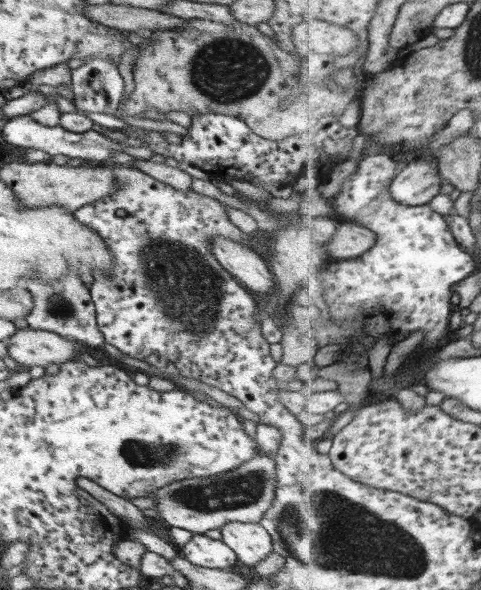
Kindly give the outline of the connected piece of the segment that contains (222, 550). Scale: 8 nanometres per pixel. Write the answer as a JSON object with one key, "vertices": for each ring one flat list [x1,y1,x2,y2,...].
{"vertices":[[193,534,187,543,179,546,179,552,193,565,211,569,230,569,237,560,236,553,228,545,205,534]]}

